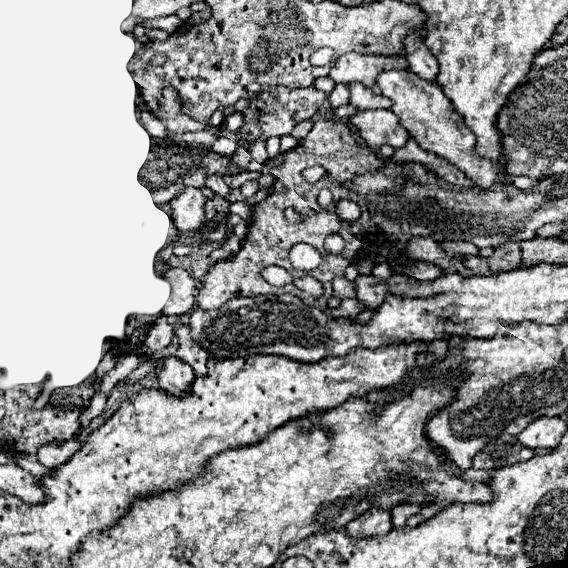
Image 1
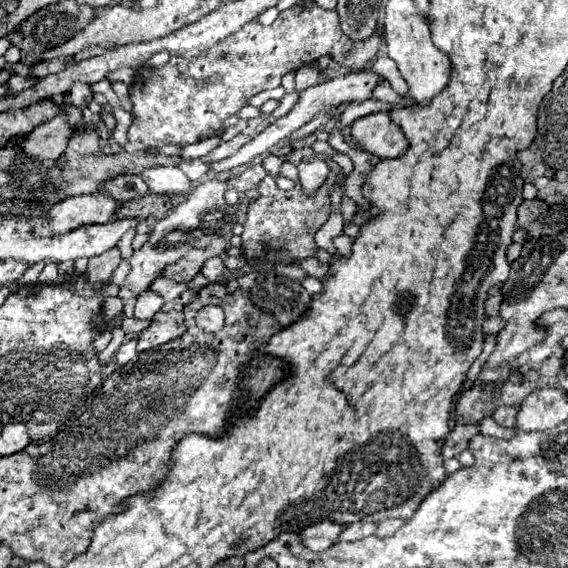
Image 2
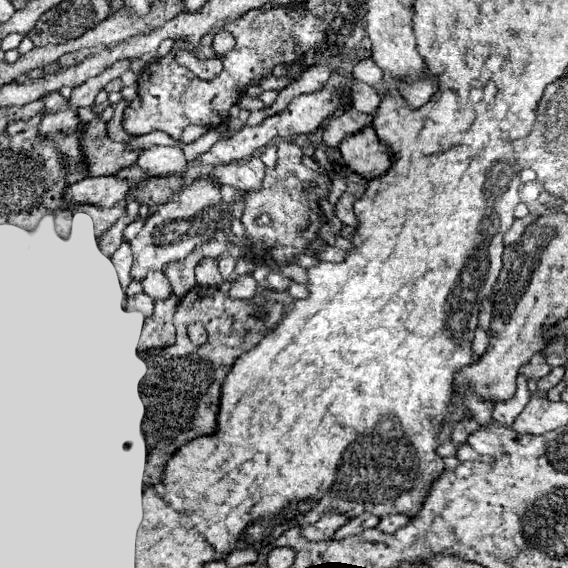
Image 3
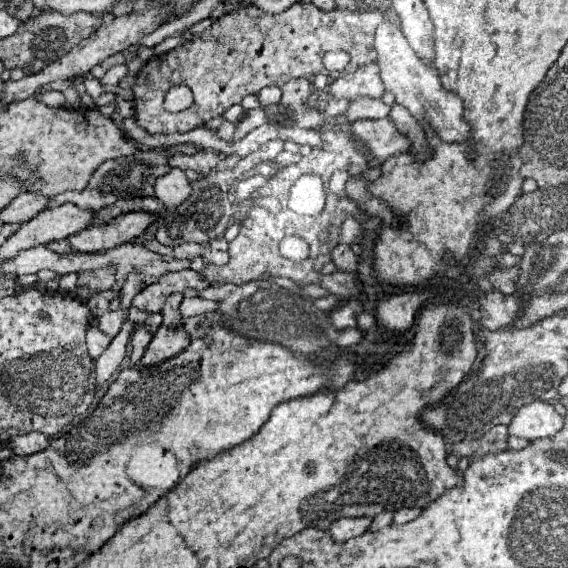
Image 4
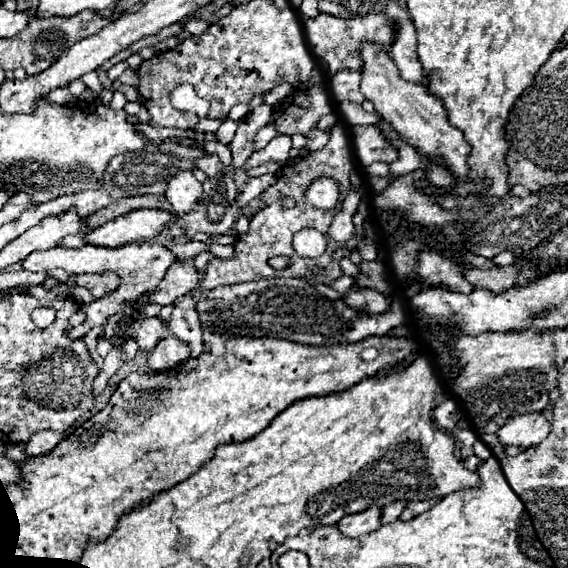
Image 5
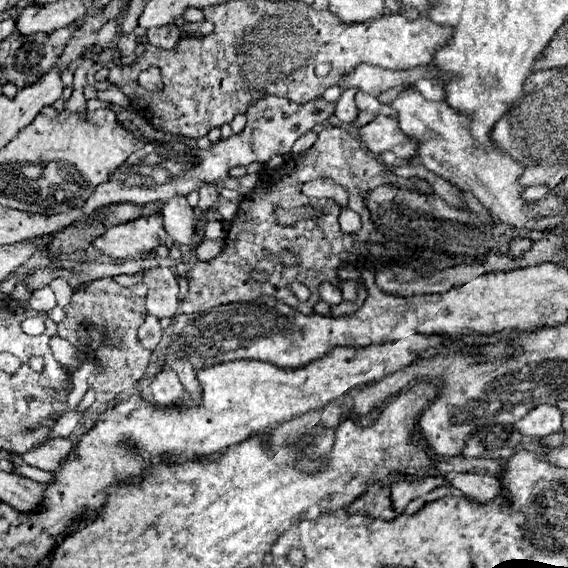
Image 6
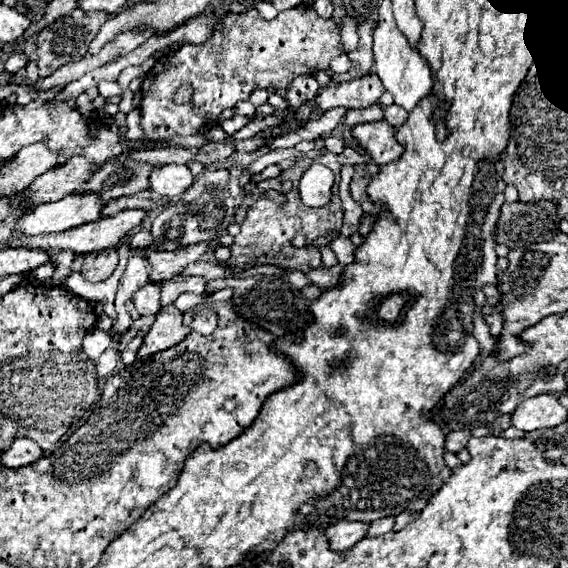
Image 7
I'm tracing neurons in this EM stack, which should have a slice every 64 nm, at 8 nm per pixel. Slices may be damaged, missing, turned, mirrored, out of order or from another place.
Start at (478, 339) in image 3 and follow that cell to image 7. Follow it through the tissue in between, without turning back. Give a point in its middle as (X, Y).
(494, 321)

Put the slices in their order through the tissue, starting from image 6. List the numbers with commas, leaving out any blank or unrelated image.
6, 1, 5, 4, 7, 2, 3

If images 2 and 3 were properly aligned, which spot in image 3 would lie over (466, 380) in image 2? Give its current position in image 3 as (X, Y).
(462, 386)

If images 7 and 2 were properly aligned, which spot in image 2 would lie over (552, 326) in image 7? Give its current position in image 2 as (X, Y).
(557, 319)

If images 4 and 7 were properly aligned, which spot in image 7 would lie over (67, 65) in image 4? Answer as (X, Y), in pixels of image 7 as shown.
(81, 66)

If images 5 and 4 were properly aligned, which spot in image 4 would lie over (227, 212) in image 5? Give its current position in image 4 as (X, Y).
(218, 216)

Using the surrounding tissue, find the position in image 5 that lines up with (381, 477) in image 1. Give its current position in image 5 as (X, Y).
(380, 467)

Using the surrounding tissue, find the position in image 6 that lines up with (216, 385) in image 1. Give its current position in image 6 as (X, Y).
(201, 385)

